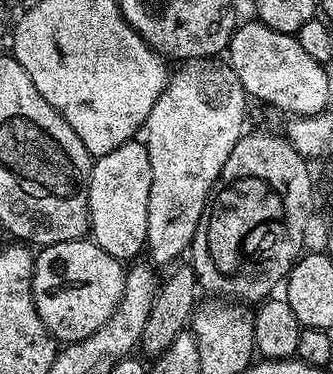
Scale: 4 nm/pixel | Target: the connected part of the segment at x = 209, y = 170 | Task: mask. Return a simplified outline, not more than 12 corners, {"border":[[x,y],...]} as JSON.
{"border":[[196,59],[149,109],[146,254],[174,264],[249,97]]}

